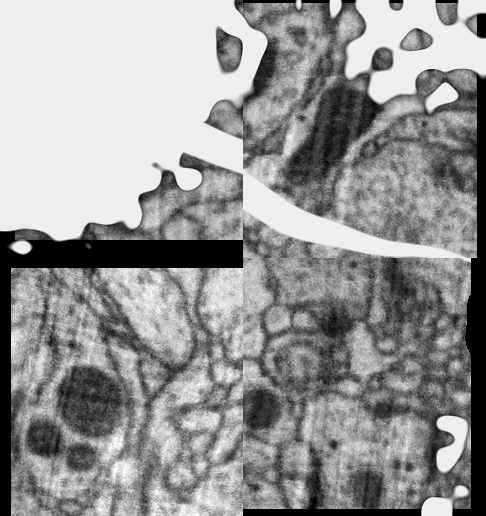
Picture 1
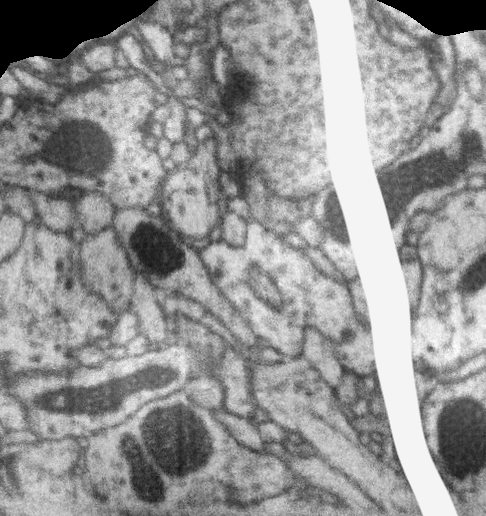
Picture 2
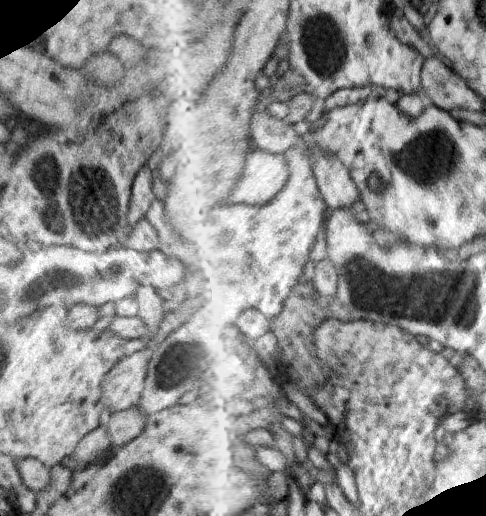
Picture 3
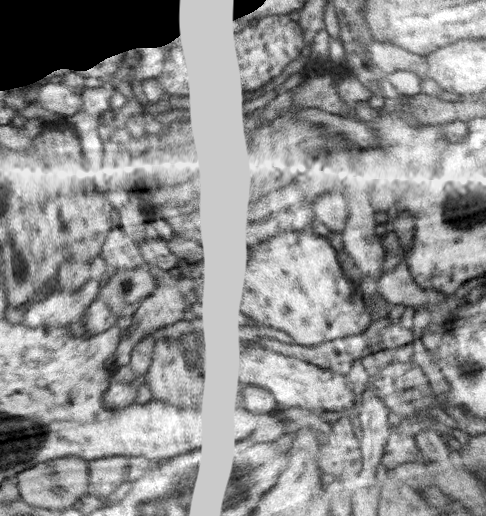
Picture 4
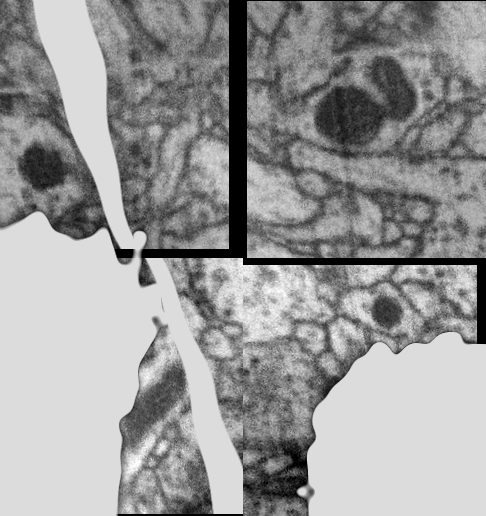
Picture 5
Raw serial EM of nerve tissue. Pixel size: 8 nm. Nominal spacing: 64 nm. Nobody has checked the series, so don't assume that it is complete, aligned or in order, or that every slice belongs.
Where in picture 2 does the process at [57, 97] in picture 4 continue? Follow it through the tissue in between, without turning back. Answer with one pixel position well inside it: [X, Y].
[100, 56]

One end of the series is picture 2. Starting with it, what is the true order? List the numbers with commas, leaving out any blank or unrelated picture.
2, 3, 1, 5, 4

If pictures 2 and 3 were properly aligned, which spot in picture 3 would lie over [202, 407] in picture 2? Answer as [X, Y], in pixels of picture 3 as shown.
[130, 224]

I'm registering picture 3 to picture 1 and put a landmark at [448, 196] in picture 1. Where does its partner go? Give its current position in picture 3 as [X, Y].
[422, 418]

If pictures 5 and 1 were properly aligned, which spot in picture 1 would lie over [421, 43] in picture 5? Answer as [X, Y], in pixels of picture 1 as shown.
[22, 481]

